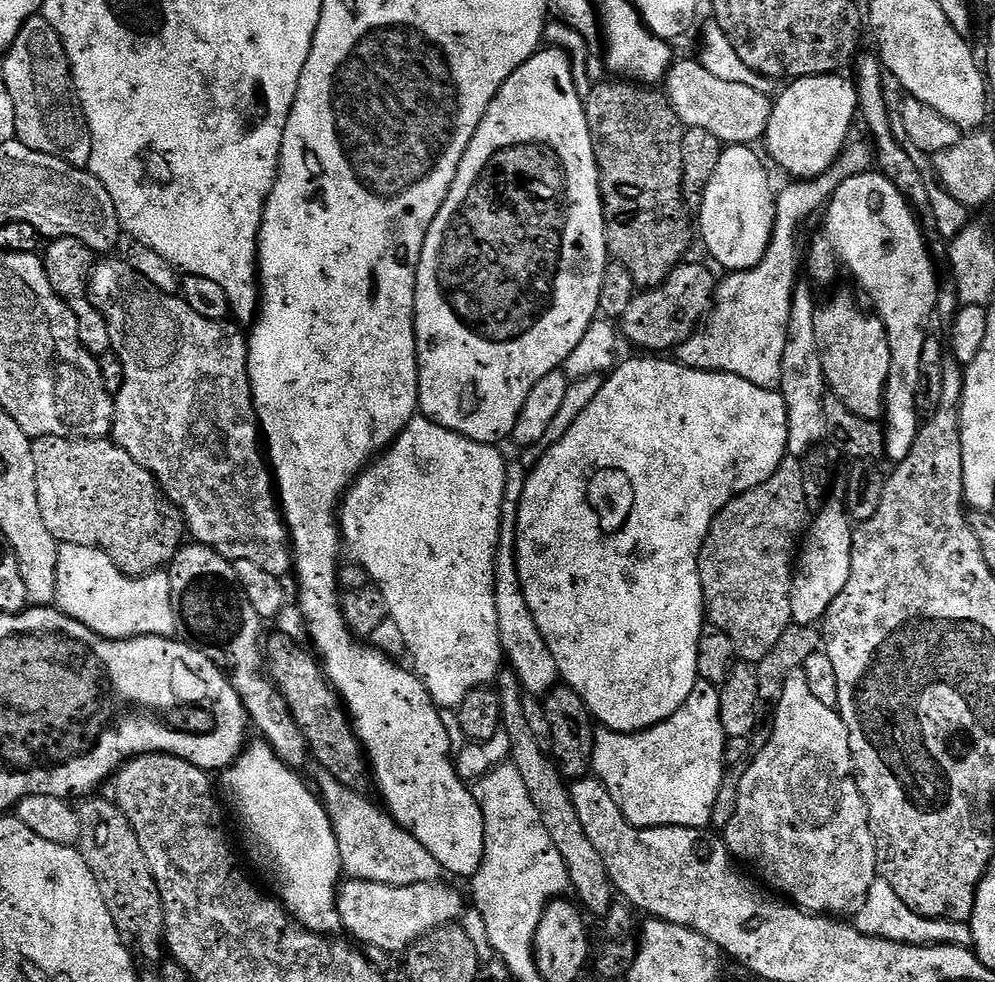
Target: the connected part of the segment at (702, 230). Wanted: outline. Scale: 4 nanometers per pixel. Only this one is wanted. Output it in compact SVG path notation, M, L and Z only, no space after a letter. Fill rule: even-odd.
M728 146L721 151L720 161L718 166L714 170L714 178L710 178L710 186L706 186L706 194L704 195L704 201L702 206L698 209L698 236L704 239L704 244L708 247L708 252L717 260L718 263L724 267L724 270L728 272L741 272L747 268L753 268L758 266L758 262L762 262L762 258L766 254L768 249L768 243L772 237L772 231L774 230L774 218L776 217L776 192L772 184L768 181L768 172L764 169L764 164L760 161L760 156L756 153L757 149L752 146Z

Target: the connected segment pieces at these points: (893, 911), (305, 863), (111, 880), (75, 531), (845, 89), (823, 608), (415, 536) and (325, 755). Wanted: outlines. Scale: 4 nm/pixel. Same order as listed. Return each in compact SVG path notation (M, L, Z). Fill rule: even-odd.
M877 878L870 886L870 894L866 894L866 902L862 902L862 910L854 917L854 926L862 934L877 936L883 940L893 940L899 944L972 944L972 929L967 923L958 920L931 920L919 916L898 894L894 894L894 886L883 878Z
M263 738L254 740L245 747L231 766L219 773L219 791L222 796L224 791L223 799L226 804L228 799L227 807L230 812L232 807L232 812L236 815L241 830L244 831L244 844L248 847L249 854L256 859L257 866L281 888L281 892L278 893L280 903L309 932L339 933L342 925L340 915L336 912L336 898L342 883L342 869L332 822L319 795L300 781L301 773L295 768L289 768L267 740Z
M88 798L83 801L84 805L79 805L78 811L80 813L80 839L78 841L78 851L83 854L86 866L90 866L90 870L94 874L94 878L98 882L98 890L102 890L102 898L106 902L106 906L110 910L110 914L114 918L114 926L120 932L120 937L124 939L124 943L128 945L129 949L137 957L145 956L148 960L159 961L160 948L162 952L162 945L164 944L164 907L160 901L160 891L156 885L156 879L154 874L150 870L150 866L146 862L146 854L142 854L142 846L138 846L138 834L134 834L134 830L130 826L130 822L124 817L124 812L121 810L120 805L113 802L111 799L108 800L92 800L96 798Z
M41 436L33 439L32 453L34 454L34 470L38 482L38 510L42 510L42 522L46 522L46 530L54 534L54 538L60 544L77 544L78 546L90 546L102 550L116 563L120 572L128 576L148 576L152 572L161 571L172 563L176 553L180 551L186 540L186 525L184 516L179 508L168 499L163 488L156 482L156 477L145 470L142 465L130 458L126 450L119 448L111 439L103 440L71 440L70 438L54 438L53 436Z
M829 74L827 76L803 76L797 80L785 83L775 97L768 129L764 135L763 147L768 147L772 160L784 172L789 172L792 178L815 178L840 158L841 152L847 147L853 135L852 123L857 123L860 102L856 93L855 83L848 80L844 74Z
M823 505L813 517L803 537L796 569L793 571L790 606L792 621L800 625L817 625L827 615L834 598L850 578L853 523L845 505Z
M417 414L400 431L400 437L357 476L338 509L347 555L349 552L382 590L391 623L396 623L412 655L411 667L441 710L455 710L466 694L491 685L506 660L494 606L496 547L500 544L509 466L500 450L497 445L474 442Z
M273 632L273 636L266 640L266 671L276 689L286 698L294 722L298 722L306 738L309 753L317 760L316 764L329 771L338 782L357 790L366 789L370 784L370 765L339 694L324 674L321 661L285 632Z

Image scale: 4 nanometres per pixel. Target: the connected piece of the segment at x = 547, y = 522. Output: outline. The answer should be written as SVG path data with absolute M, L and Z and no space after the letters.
M640 354L637 356L640 356L637 360L621 359L616 367L607 373L602 390L598 390L594 402L590 402L590 406L586 406L586 410L582 410L582 414L578 414L578 418L574 418L570 430L566 430L566 434L562 434L560 441L554 446L547 448L543 458L531 465L530 471L524 477L524 490L520 499L520 509L516 515L516 565L518 566L518 578L522 582L522 594L526 594L526 606L530 606L530 614L534 614L534 622L538 622L538 630L542 634L544 641L550 646L550 654L554 654L554 662L558 662L560 680L567 687L573 688L584 699L588 711L592 713L593 717L603 727L615 732L644 732L647 728L653 728L655 724L661 724L663 720L670 718L670 714L677 712L682 706L682 702L686 702L686 698L690 698L690 690L694 690L699 677L699 636L706 625L704 595L702 594L702 582L700 581L700 571L698 570L698 558L700 557L700 551L704 545L706 534L710 530L716 515L735 496L740 496L746 490L766 482L766 478L770 478L770 474L774 474L774 470L778 470L778 466L783 462L785 456L789 455L787 446L787 404L783 400L781 391L754 386L754 382L746 382L746 378L738 378L734 374L694 370L672 358L657 358L652 354Z

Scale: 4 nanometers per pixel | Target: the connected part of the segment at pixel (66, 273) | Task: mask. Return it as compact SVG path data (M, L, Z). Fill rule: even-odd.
M58 238L43 249L42 259L54 290L70 306L70 310L74 310L74 314L80 320L80 341L84 349L97 358L109 355L112 352L110 326L106 326L106 318L92 305L92 298L88 295L88 281L92 279L94 267L92 249L78 242L78 238Z

